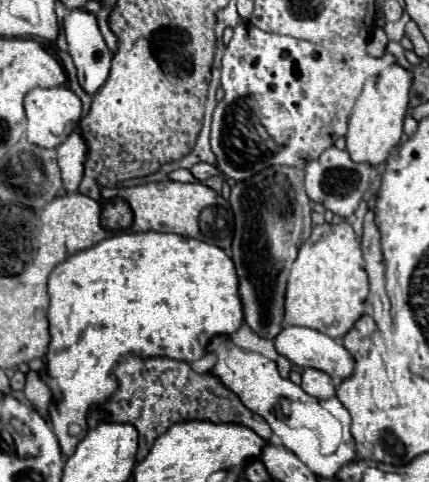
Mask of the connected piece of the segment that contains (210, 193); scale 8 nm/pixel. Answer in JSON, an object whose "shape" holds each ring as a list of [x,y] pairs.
{"shape":[[[164,180],[164,182],[152,182],[152,184],[140,184],[134,188],[108,188],[104,194],[104,200],[120,196],[126,200],[134,212],[134,222],[132,228],[134,232],[146,232],[146,230],[156,230],[156,232],[174,232],[180,236],[190,236],[202,240],[202,232],[198,228],[198,216],[206,206],[218,204],[220,194],[216,194],[212,188],[208,188],[202,182],[194,184],[182,184],[174,180]]]}

